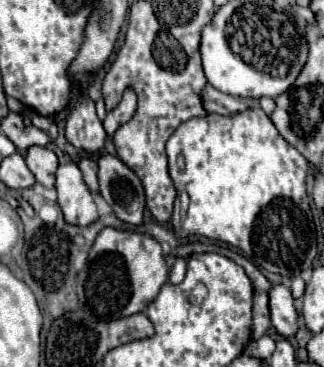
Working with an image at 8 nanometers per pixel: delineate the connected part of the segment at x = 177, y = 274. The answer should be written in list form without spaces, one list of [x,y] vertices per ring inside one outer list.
[[[176,258],[172,270],[170,270],[170,282],[172,284],[178,284],[184,280],[184,274],[186,274],[186,262],[188,258]]]

